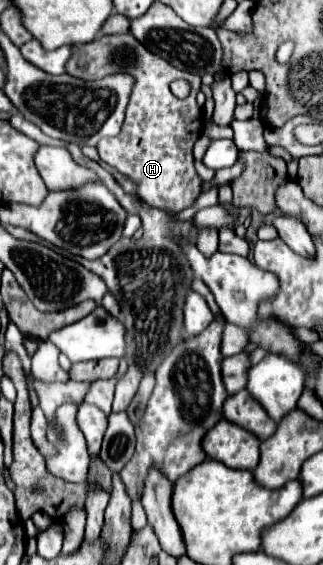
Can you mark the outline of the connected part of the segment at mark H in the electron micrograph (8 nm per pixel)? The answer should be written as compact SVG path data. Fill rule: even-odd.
M114 34L114 36L100 36L94 42L88 44L76 44L72 62L68 62L68 74L82 78L82 80L100 80L110 74L130 74L134 76L134 90L130 94L130 102L126 108L126 120L122 124L122 130L114 138L104 138L98 144L98 154L100 158L114 166L118 172L122 172L126 178L130 178L136 184L136 194L152 208L164 210L168 214L178 214L198 200L202 194L202 180L194 170L194 158L192 158L192 146L194 142L202 136L204 128L204 118L202 118L202 108L196 104L196 94L200 90L200 78L194 74L188 74L184 70L174 68L168 64L164 58L148 52L132 34ZM176 78L184 78L190 82L190 96L180 100L170 92L170 82Z

